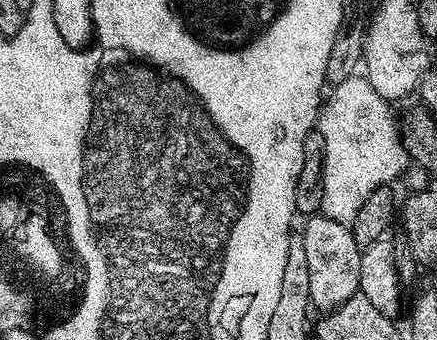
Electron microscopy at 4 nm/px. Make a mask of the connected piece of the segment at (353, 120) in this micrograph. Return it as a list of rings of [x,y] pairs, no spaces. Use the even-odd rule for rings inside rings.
[[[356,75],[345,79],[345,83],[334,86],[329,96],[322,102],[317,122],[317,131],[325,139],[325,155],[323,156],[323,207],[322,216],[351,223],[361,210],[362,204],[383,185],[390,186],[393,179],[402,178],[407,172],[409,158],[407,148],[403,145],[401,125],[395,121],[392,102],[382,97],[366,76]]]

